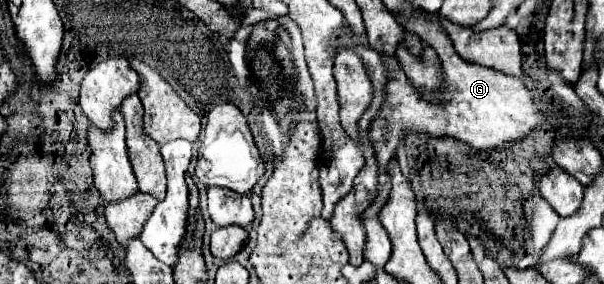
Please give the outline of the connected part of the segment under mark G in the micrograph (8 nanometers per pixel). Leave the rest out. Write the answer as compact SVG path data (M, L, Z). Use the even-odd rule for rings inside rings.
M412 16L406 18L402 26L410 28L420 36L422 42L430 44L440 62L442 62L442 80L444 80L444 92L436 96L434 100L426 98L420 88L416 88L404 74L400 62L396 56L380 56L382 64L386 66L388 80L386 80L386 100L378 114L374 116L370 124L370 140L374 146L374 156L378 162L378 186L376 186L376 198L374 202L362 212L362 224L366 230L366 246L364 246L364 258L370 260L376 268L384 268L384 264L390 258L390 238L384 230L384 226L378 220L378 212L382 204L388 200L390 192L390 180L386 174L386 166L396 154L398 142L408 132L428 134L428 136L450 136L456 140L462 140L464 144L476 148L476 150L490 150L490 148L504 148L510 142L522 140L528 132L536 128L544 120L544 116L536 110L534 100L530 98L526 86L516 76L508 76L504 72L498 72L494 68L486 68L480 64L472 64L466 60L460 60L458 52L454 50L454 44L450 36L444 32L444 28L424 16Z

